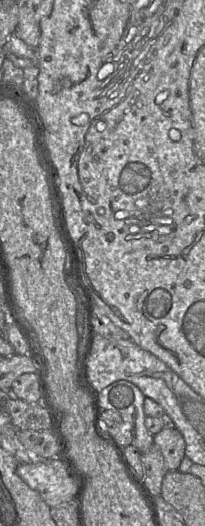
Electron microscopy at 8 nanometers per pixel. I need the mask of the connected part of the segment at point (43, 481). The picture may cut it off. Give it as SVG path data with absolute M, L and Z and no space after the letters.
M58 459L18 464L16 474L50 507L72 503L76 486Z

